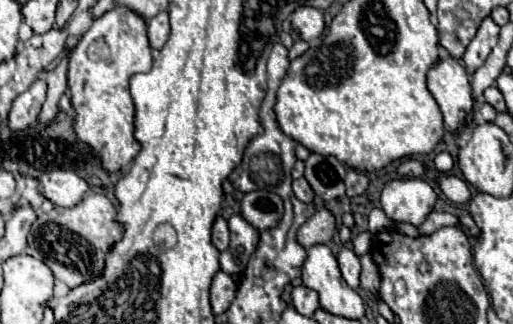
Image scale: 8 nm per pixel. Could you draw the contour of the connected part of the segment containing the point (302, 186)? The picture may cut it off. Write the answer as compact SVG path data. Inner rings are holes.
M304 177L296 179L296 181L292 183L292 189L294 189L294 195L296 195L302 203L312 203L312 199L314 199L314 191L310 189L310 185L308 185L308 181L306 181Z

